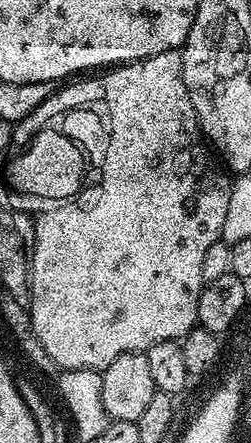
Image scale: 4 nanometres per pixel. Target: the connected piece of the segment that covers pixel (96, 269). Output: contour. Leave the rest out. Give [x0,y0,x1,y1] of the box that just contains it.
[28,50,230,371]

